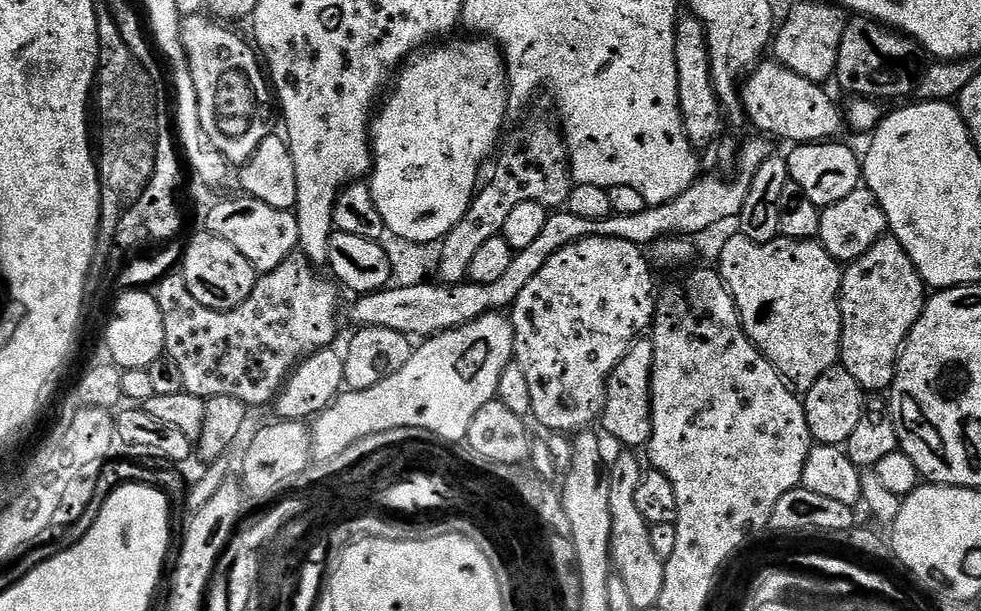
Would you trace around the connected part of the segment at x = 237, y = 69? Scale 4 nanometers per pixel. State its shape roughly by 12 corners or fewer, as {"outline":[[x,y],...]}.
{"outline":[[211,15],[180,25],[206,138],[239,166],[273,135],[257,49]]}

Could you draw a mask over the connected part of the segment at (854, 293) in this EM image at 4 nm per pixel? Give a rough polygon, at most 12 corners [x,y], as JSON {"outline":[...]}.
{"outline":[[885,234],[840,281],[839,363],[891,389],[926,285]]}

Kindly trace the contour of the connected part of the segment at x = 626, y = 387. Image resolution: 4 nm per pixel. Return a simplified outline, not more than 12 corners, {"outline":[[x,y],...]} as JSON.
{"outline":[[654,346],[610,374],[602,425],[625,449],[652,436]]}

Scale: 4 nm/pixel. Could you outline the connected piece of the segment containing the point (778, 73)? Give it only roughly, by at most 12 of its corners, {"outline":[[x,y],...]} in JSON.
{"outline":[[765,59],[742,85],[747,123],[793,145],[845,127],[821,85]]}

